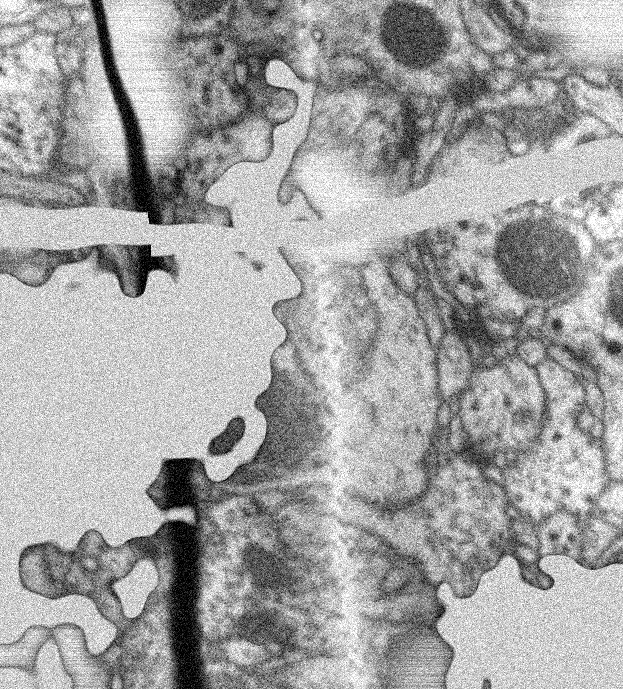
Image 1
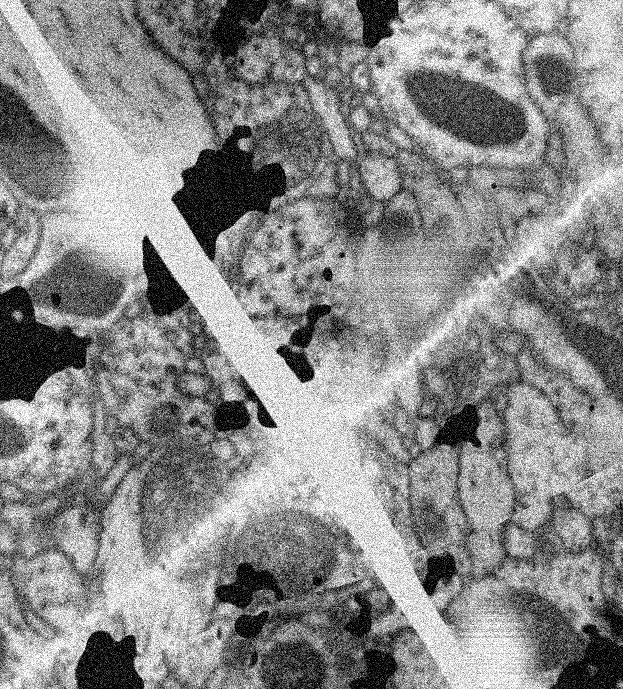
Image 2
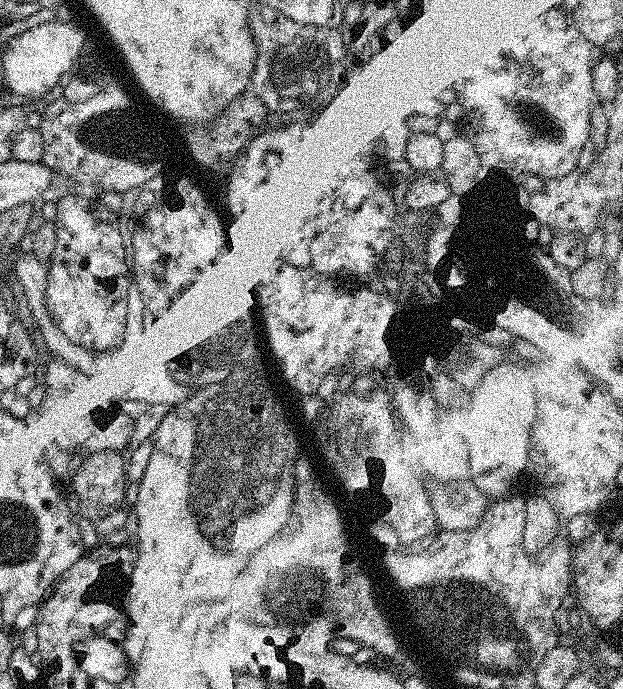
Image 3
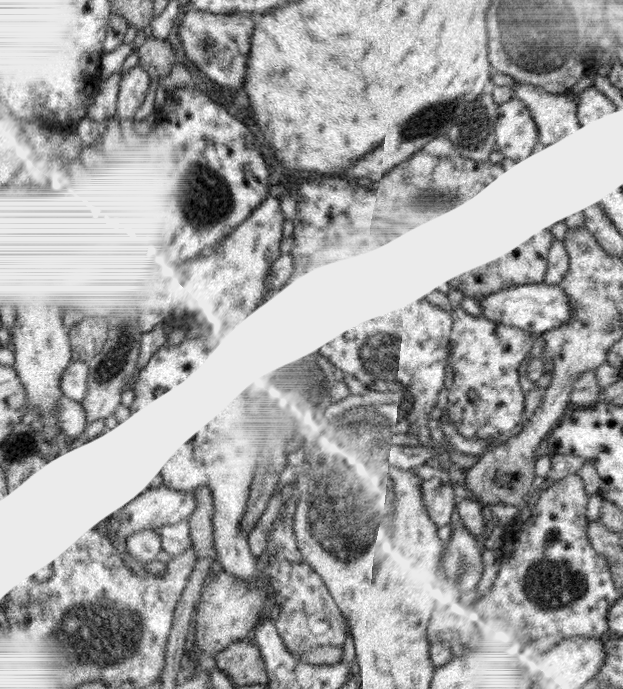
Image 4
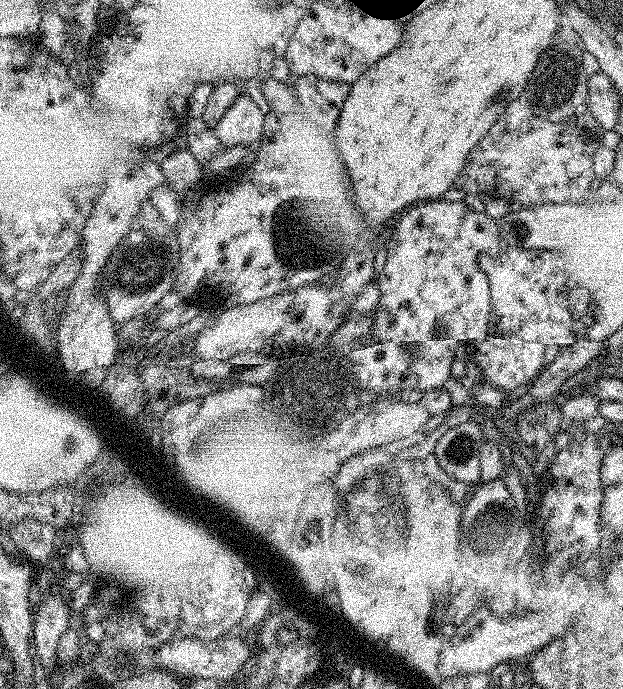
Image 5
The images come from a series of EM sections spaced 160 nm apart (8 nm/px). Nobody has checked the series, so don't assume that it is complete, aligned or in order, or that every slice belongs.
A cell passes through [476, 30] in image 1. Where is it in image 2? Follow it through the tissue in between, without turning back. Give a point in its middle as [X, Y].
[18, 257]

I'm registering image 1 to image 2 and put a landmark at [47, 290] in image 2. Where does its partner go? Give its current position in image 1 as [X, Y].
[456, 44]

